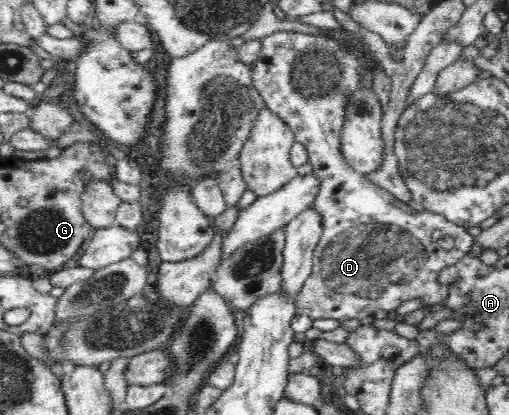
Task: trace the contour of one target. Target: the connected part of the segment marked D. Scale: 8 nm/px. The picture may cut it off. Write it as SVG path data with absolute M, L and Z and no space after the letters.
M278 31L260 38L260 41L261 50L253 63L252 79L267 107L258 113L252 133L242 145L238 157L247 190L258 197L265 197L279 191L284 184L299 175L290 161L290 149L294 141L306 146L310 164L314 168L312 174L322 182L312 207L322 216L323 235L313 254L312 273L304 281L295 300L297 314L307 315L313 321L359 321L368 316L374 317L379 311L393 314L401 303L414 299L421 300L426 306L444 303L448 291L439 285L439 273L468 255L476 238L468 234L466 227L448 221L444 215L430 211L418 213L388 191L372 184L370 179L358 174L348 164L340 150L340 135L346 121L344 109L348 99L360 89L364 73L375 69L369 57L334 38L334 33L330 32L316 36L296 31Z

